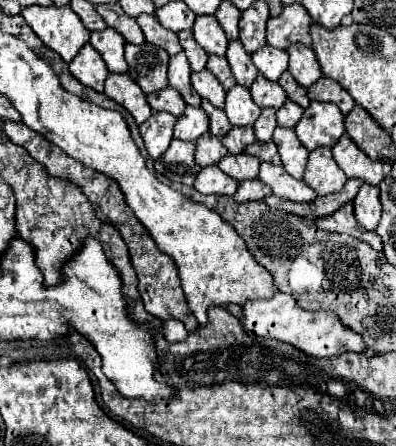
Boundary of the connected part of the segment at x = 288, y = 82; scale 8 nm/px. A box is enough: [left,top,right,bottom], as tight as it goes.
[277,70,309,108]

